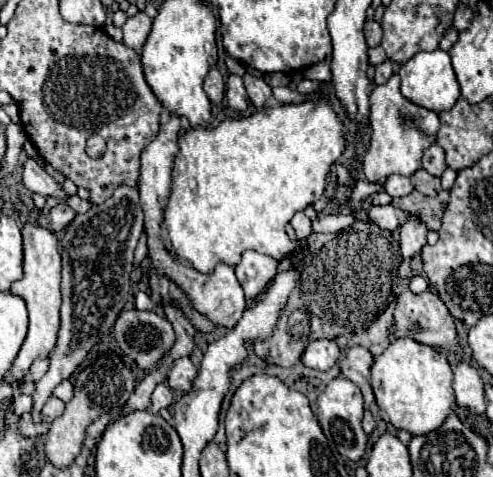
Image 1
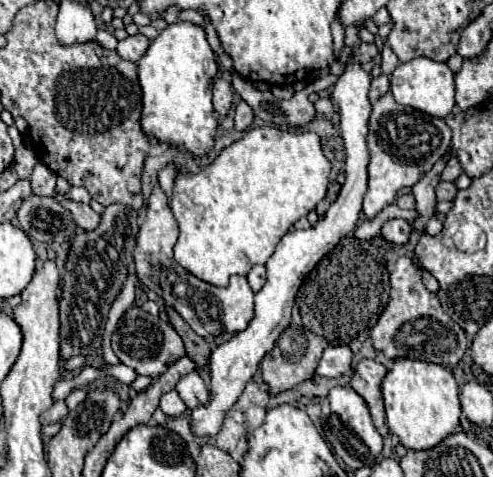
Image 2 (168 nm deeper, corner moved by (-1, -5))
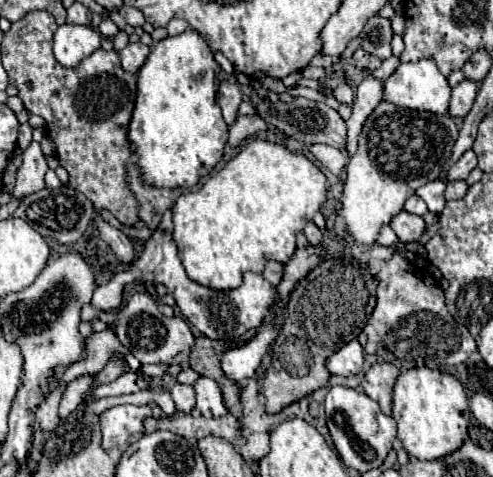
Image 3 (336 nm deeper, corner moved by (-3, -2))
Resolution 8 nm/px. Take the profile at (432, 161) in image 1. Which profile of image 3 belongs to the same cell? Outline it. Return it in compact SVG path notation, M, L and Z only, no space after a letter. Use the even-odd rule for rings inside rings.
M466 151L448 171L448 181L456 181L456 179L466 179L468 173L476 167L476 155L474 151Z

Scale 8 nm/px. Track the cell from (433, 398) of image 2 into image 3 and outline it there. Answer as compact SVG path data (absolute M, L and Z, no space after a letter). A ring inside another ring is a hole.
M414 367L402 371L394 385L392 417L398 427L398 439L408 455L416 459L440 459L450 451L456 451L468 437L470 407L462 383L438 369Z

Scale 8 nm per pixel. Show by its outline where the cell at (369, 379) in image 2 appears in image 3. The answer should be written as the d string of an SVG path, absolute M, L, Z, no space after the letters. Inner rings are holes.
M376 363L366 371L364 381L360 383L362 389L366 391L366 395L380 405L380 411L384 415L390 415L392 387L394 387L398 373L400 373L398 367L394 367L392 363Z

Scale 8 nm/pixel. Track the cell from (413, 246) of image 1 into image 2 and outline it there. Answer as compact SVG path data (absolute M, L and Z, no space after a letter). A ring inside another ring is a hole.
M454 148L450 150L450 154L446 154L444 158L440 158L434 164L434 168L420 182L416 182L416 186L412 188L414 190L414 198L416 198L416 210L420 212L420 218L416 222L412 222L412 228L418 230L418 232L424 232L428 218L434 214L434 206L436 206L436 186L440 182L440 174L442 174L448 158L452 158L452 156L456 156L456 150Z

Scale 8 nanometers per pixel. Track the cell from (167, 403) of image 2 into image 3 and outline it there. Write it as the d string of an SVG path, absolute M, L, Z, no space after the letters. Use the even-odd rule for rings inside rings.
M176 383L176 385L170 389L170 395L172 395L178 411L190 413L190 411L194 409L194 389L192 389L190 385Z

